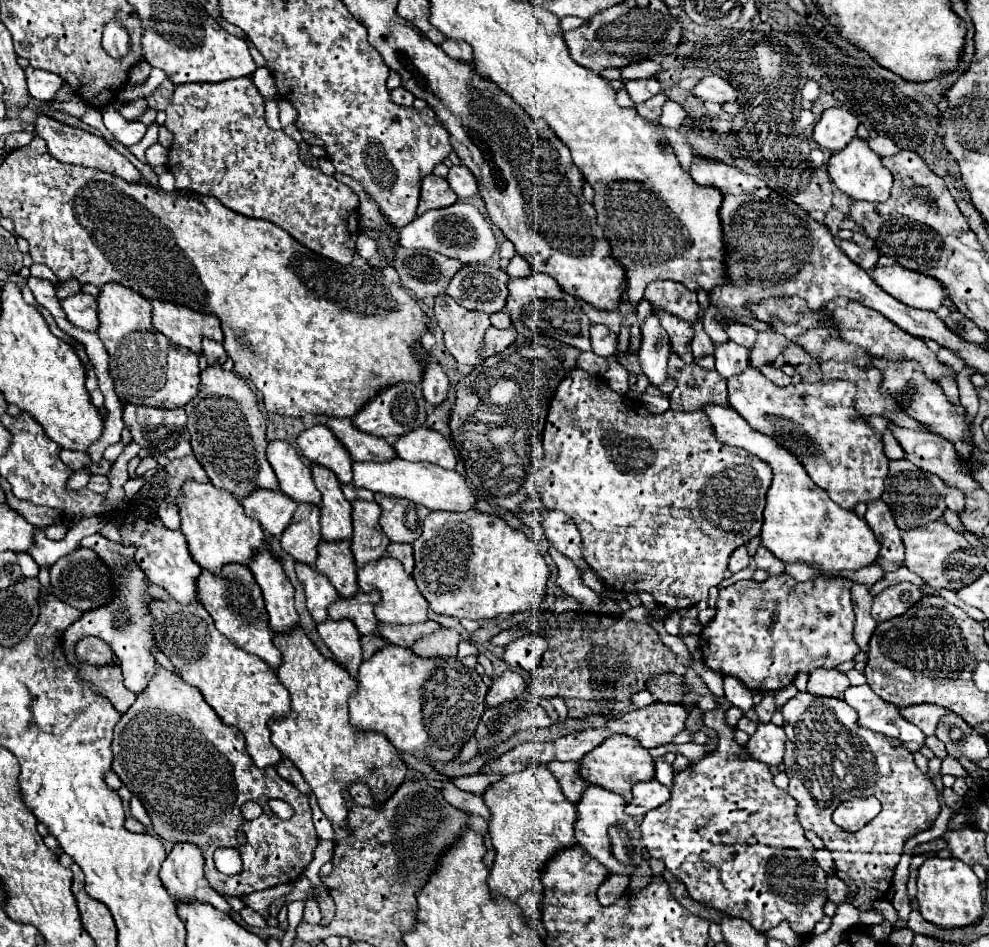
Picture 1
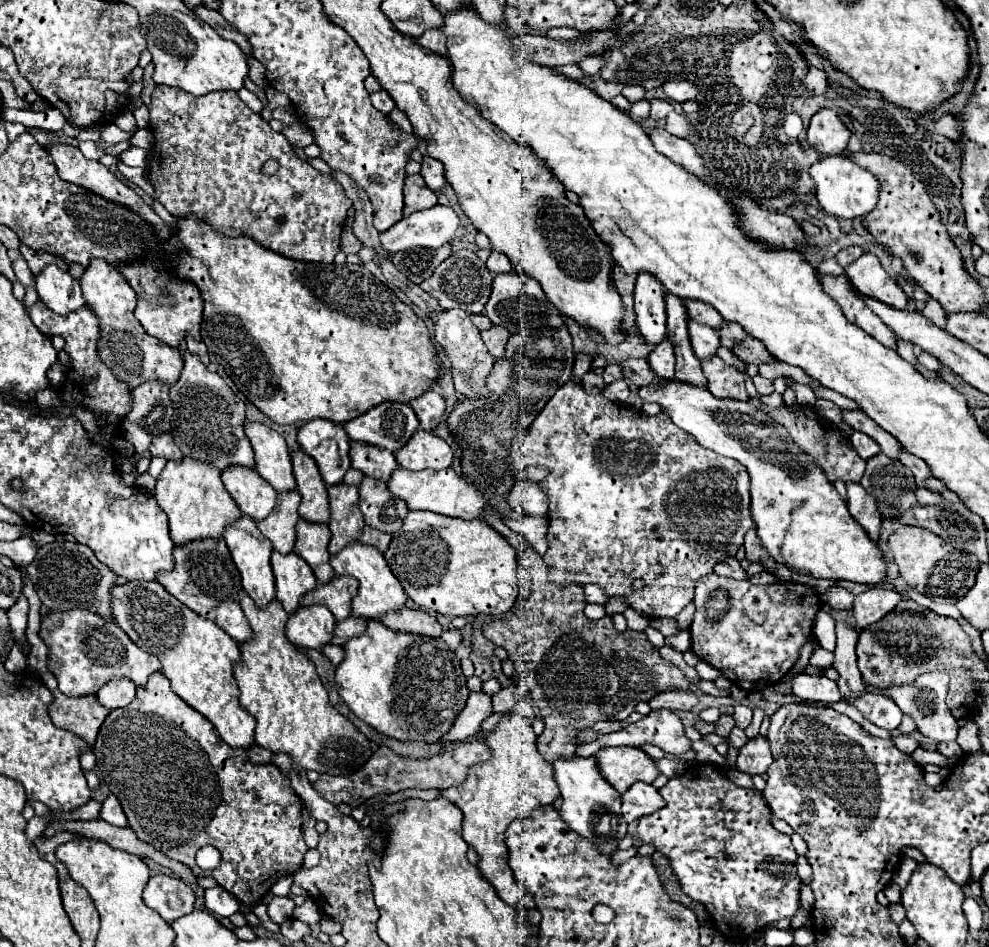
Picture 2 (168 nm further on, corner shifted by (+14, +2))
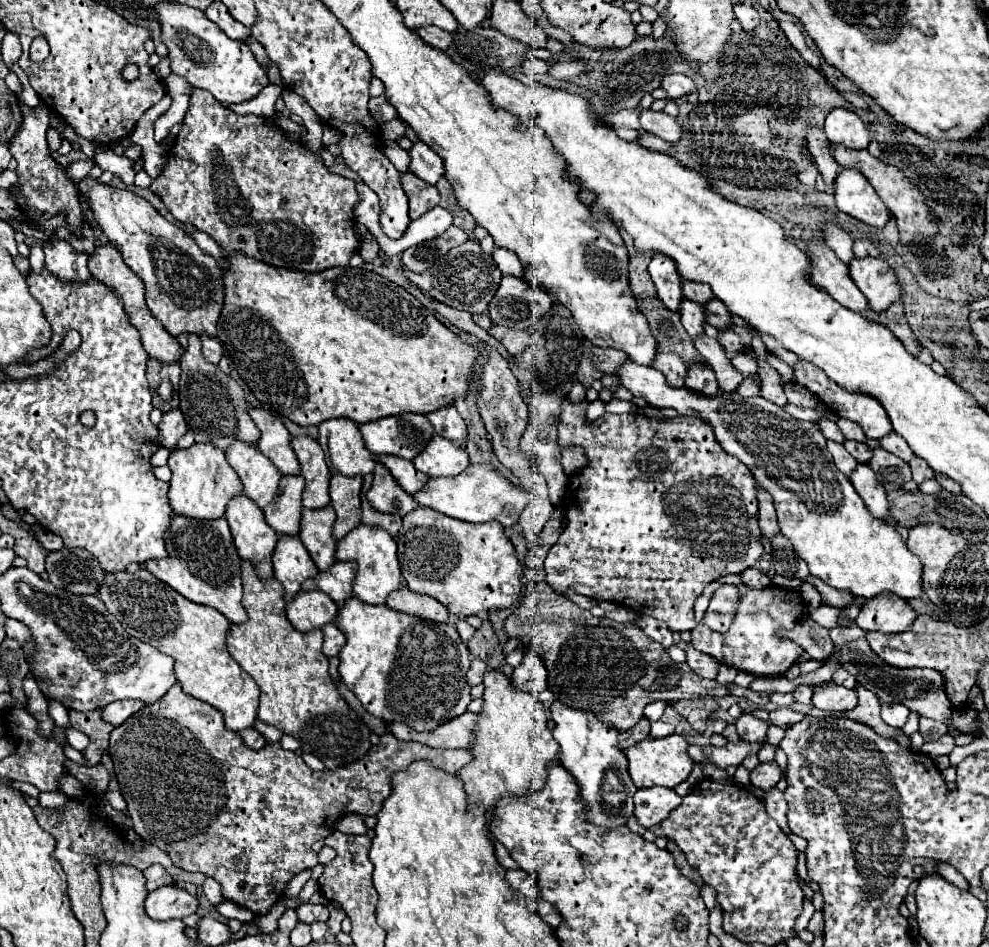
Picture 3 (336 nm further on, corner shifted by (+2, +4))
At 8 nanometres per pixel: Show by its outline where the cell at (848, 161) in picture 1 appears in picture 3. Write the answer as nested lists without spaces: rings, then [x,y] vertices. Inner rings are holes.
[[[842,170],[838,174],[834,198],[840,212],[846,212],[868,226],[884,228],[890,220],[890,210],[858,170]]]

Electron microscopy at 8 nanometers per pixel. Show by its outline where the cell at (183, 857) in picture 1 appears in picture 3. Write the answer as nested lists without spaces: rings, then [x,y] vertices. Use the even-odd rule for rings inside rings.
[[[162,886],[146,896],[144,910],[152,920],[164,922],[194,914],[198,910],[198,900],[178,886]]]

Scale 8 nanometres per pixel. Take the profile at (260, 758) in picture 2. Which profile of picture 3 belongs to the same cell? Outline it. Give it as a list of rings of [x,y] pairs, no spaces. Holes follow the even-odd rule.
[[[246,728],[246,730],[238,732],[238,734],[240,734],[240,738],[248,744],[248,748],[256,748],[256,750],[260,750],[260,748],[266,746],[264,736],[262,736],[258,730],[254,730],[254,728]]]

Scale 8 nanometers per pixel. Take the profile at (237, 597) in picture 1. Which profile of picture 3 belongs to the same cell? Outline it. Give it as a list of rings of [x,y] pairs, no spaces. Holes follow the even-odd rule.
[[[172,514],[170,530],[166,532],[168,556],[162,560],[144,562],[144,568],[172,586],[184,598],[212,606],[224,614],[230,622],[246,622],[246,610],[242,608],[242,582],[240,582],[240,556],[232,542],[232,532],[226,518],[218,520],[192,520]]]

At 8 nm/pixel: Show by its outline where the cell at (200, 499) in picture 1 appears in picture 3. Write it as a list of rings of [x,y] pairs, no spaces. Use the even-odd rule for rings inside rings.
[[[194,444],[184,450],[172,450],[168,456],[168,466],[172,470],[170,478],[170,506],[176,514],[200,520],[222,518],[226,504],[232,496],[242,492],[242,482],[232,466],[226,462],[224,450],[218,450],[210,444]]]

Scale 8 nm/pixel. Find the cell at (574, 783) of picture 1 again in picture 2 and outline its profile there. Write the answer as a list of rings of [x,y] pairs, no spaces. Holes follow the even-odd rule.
[[[490,508],[482,516],[508,538],[518,552],[522,570],[528,570],[532,578],[532,594],[524,606],[510,618],[484,624],[482,632],[490,642],[506,648],[508,656],[516,662],[514,680],[528,690],[530,700],[540,708],[546,728],[538,736],[538,750],[546,760],[554,764],[558,756],[574,756],[578,730],[592,726],[596,720],[606,720],[602,712],[610,712],[610,720],[624,720],[634,712],[638,702],[648,702],[668,688],[690,688],[684,672],[664,660],[644,632],[618,632],[610,616],[596,622],[586,618],[582,612],[584,590],[580,586],[558,586],[552,582],[548,578],[552,568],[546,566],[542,554],[530,548],[530,542],[522,534],[506,526]]]

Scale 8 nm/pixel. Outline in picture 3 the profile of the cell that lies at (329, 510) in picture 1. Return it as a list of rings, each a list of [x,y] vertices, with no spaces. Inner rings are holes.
[[[296,436],[290,440],[292,450],[300,462],[302,476],[306,480],[304,492],[302,492],[302,504],[304,508],[324,508],[330,504],[328,496],[328,482],[330,472],[324,462],[324,452],[318,446],[314,438],[308,436]]]

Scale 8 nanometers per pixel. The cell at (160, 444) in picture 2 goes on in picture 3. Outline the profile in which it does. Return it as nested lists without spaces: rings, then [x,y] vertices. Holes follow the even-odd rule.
[[[170,410],[170,412],[162,414],[158,430],[160,430],[160,444],[164,448],[172,450],[176,446],[176,442],[180,440],[180,436],[186,434],[188,426],[186,426],[186,420],[180,410]]]

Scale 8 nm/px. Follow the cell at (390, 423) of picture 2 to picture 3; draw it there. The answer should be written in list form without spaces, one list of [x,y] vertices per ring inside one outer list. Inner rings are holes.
[[[400,414],[360,426],[366,448],[374,456],[400,456],[414,460],[434,436],[434,428],[422,414]]]

